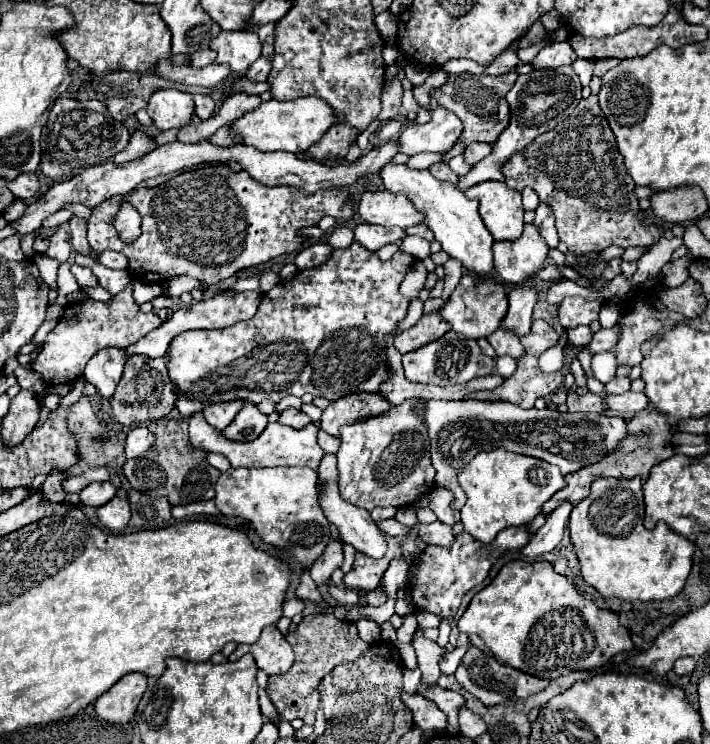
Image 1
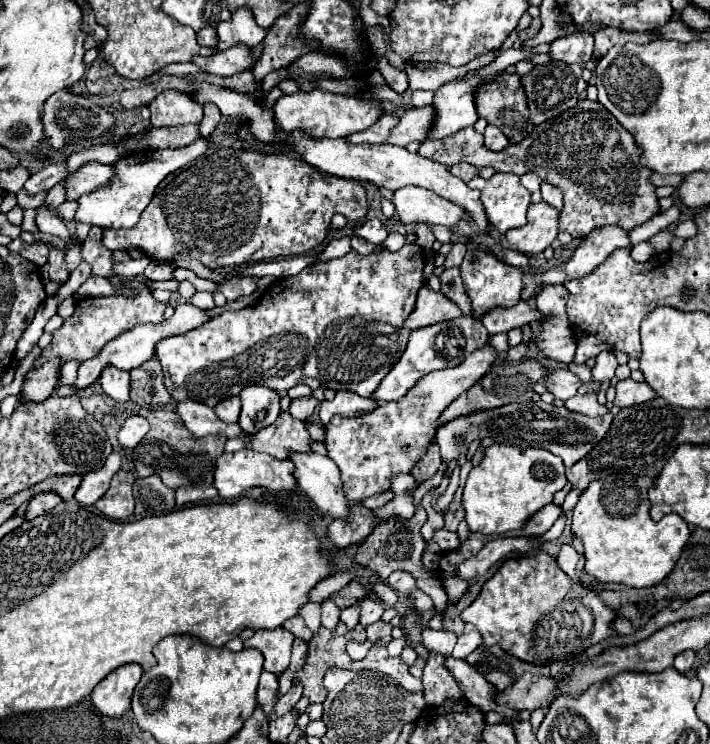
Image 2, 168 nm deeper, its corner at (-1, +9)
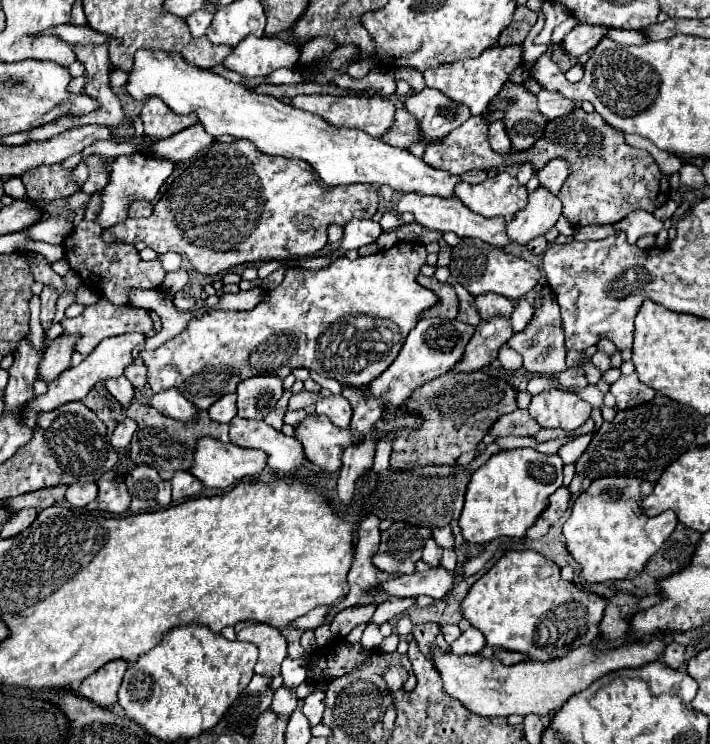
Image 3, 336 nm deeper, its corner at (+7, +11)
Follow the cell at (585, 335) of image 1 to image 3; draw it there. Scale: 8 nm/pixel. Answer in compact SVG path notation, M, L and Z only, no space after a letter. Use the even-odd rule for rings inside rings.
M482 293L480 297L476 297L476 307L478 307L482 319L490 319L494 315L508 317L510 311L514 309L514 305L506 297L500 297L498 293Z

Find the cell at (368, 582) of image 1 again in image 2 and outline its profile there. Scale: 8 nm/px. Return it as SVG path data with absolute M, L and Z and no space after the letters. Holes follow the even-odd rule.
M418 503L416 515L414 515L412 519L408 519L408 523L386 521L386 523L382 523L382 525L378 525L378 527L358 545L354 559L356 559L356 563L360 563L360 565L368 567L370 571L374 571L382 581L386 581L388 575L390 575L392 571L398 571L398 569L412 573L414 579L418 581L418 587L420 587L426 595L430 595L430 597L434 599L436 611L444 613L446 607L448 607L448 597L446 597L440 581L436 579L436 575L434 575L432 571L424 569L422 563L420 563L420 557L422 557L422 551L424 551L424 539L420 537L420 527L426 523L426 519L428 519L428 513L426 513L426 509L422 507L422 503Z

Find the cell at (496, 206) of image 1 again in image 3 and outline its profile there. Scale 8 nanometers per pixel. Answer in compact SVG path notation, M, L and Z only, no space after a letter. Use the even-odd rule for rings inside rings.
M502 171L498 177L478 185L460 181L454 189L454 195L462 199L462 203L478 215L484 217L502 215L506 217L506 221L512 221L516 211L524 209L528 191L512 175Z

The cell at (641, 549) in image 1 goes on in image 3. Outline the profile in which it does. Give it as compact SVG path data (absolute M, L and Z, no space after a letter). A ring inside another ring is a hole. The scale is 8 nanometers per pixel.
M602 477L574 501L572 515L564 523L566 547L574 561L582 565L582 579L588 583L600 583L608 579L626 579L632 573L640 573L646 561L664 545L674 531L676 513L660 513L646 517L638 509L638 497L632 495L634 477Z

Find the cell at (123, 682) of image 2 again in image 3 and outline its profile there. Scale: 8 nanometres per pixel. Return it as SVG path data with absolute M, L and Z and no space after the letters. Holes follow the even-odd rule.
M122 659L106 663L96 673L86 677L86 681L80 685L80 693L100 707L112 707L118 699L116 693L122 683L126 667L128 663Z

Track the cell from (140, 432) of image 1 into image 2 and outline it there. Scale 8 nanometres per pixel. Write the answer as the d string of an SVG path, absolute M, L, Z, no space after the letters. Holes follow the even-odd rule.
M134 415L130 419L126 419L126 423L122 425L120 433L118 433L118 441L122 443L122 447L136 447L144 435L148 433L148 421L140 415Z

